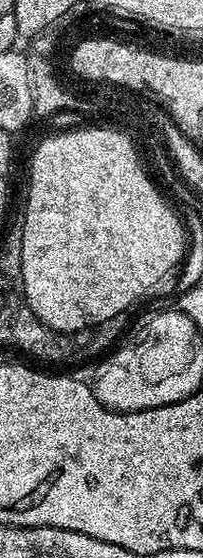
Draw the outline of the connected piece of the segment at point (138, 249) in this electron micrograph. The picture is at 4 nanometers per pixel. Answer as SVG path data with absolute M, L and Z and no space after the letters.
M118 128L112 130L67 130L47 138L35 150L31 158L31 187L27 190L27 211L21 214L23 235L21 236L21 272L23 273L23 295L27 297L29 308L48 330L60 334L78 335L88 328L98 327L101 322L118 319L134 302L139 302L179 261L183 258L183 226L179 218L167 207L165 199L159 195L152 177L143 177L145 162L139 159L140 151Z

